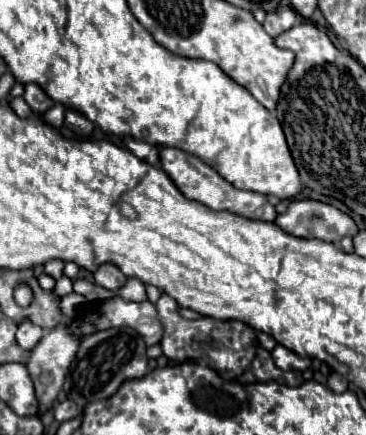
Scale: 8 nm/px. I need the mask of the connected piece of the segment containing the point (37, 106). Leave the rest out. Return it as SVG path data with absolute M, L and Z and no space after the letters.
M26 84L24 86L24 100L36 114L44 114L54 102L44 94L44 90L38 84Z

